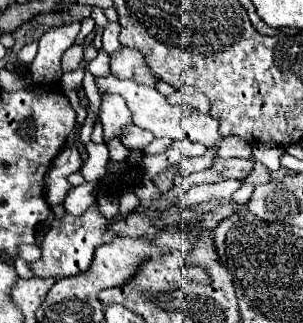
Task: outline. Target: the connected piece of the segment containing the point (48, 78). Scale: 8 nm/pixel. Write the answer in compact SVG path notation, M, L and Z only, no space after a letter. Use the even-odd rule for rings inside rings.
M72 23L72 25L62 25L56 29L50 29L48 33L44 33L40 37L38 55L30 63L32 81L36 85L60 81L60 77L62 77L60 59L62 59L64 51L74 45L78 31L80 31L80 23Z

